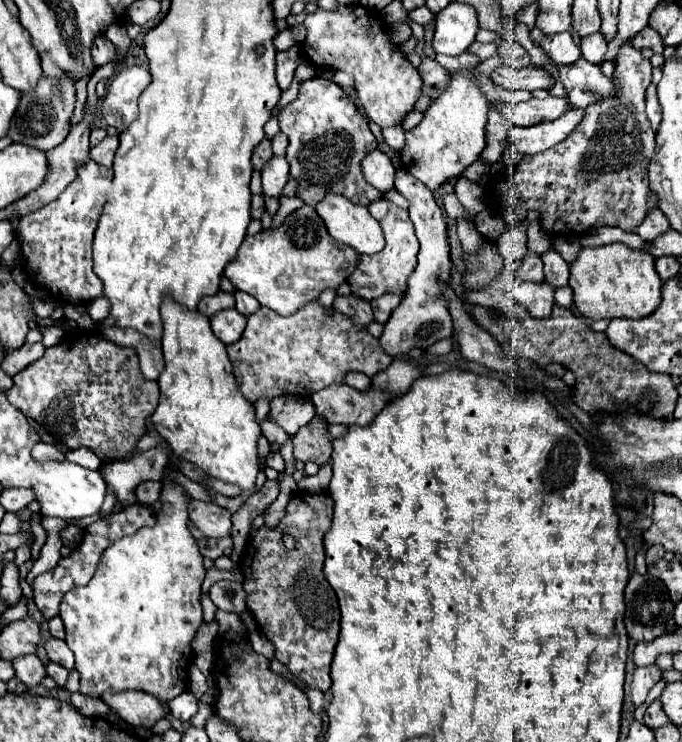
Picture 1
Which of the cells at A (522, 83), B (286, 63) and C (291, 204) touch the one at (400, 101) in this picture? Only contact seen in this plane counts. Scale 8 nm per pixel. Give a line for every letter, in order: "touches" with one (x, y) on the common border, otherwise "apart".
A: apart
B: touches (303, 53)
C: apart

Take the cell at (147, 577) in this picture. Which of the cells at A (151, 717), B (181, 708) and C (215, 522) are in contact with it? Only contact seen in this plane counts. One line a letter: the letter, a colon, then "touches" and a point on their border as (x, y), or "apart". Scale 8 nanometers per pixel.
A: touches (133, 689)
B: touches (176, 695)
C: touches (187, 510)

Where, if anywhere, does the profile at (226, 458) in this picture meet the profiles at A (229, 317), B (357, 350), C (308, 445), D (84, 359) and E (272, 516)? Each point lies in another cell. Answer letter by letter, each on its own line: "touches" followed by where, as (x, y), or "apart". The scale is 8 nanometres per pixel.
A: touches (214, 332)
B: touches (235, 376)
C: apart
D: touches (158, 398)
E: apart

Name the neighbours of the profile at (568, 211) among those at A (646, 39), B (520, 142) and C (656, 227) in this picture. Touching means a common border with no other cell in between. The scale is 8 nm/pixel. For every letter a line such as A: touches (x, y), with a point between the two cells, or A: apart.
A: touches (634, 47)
B: touches (562, 140)
C: touches (642, 220)

